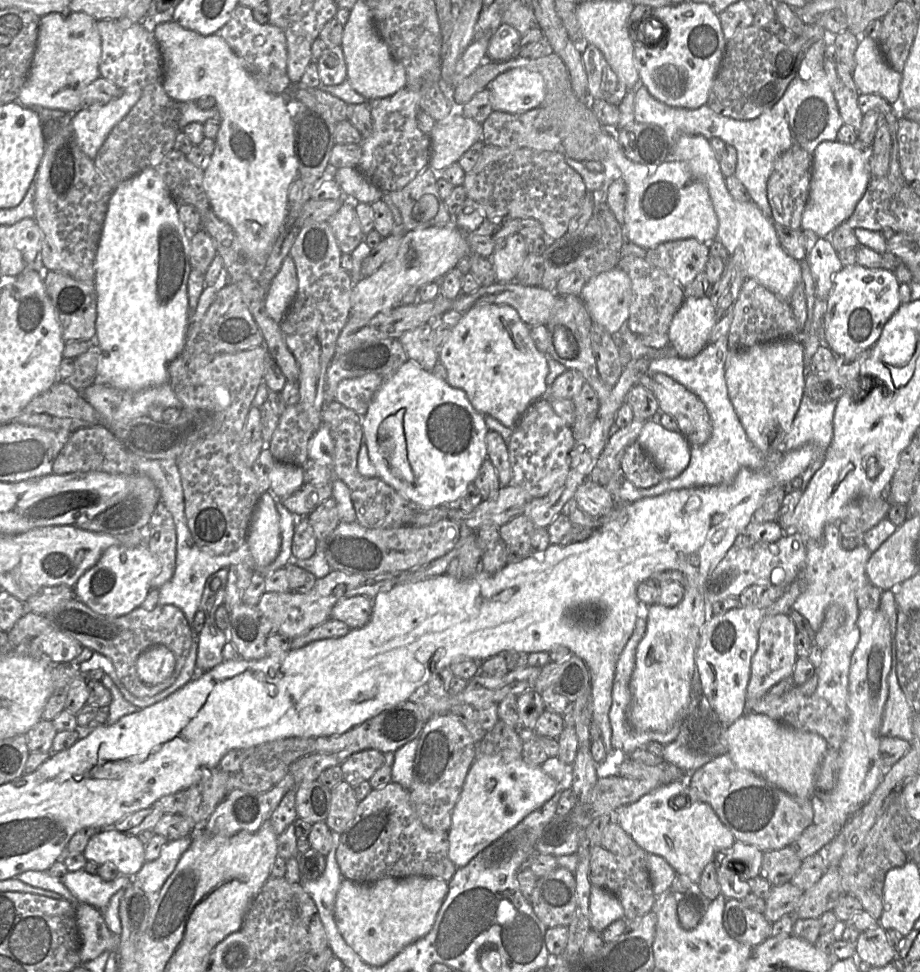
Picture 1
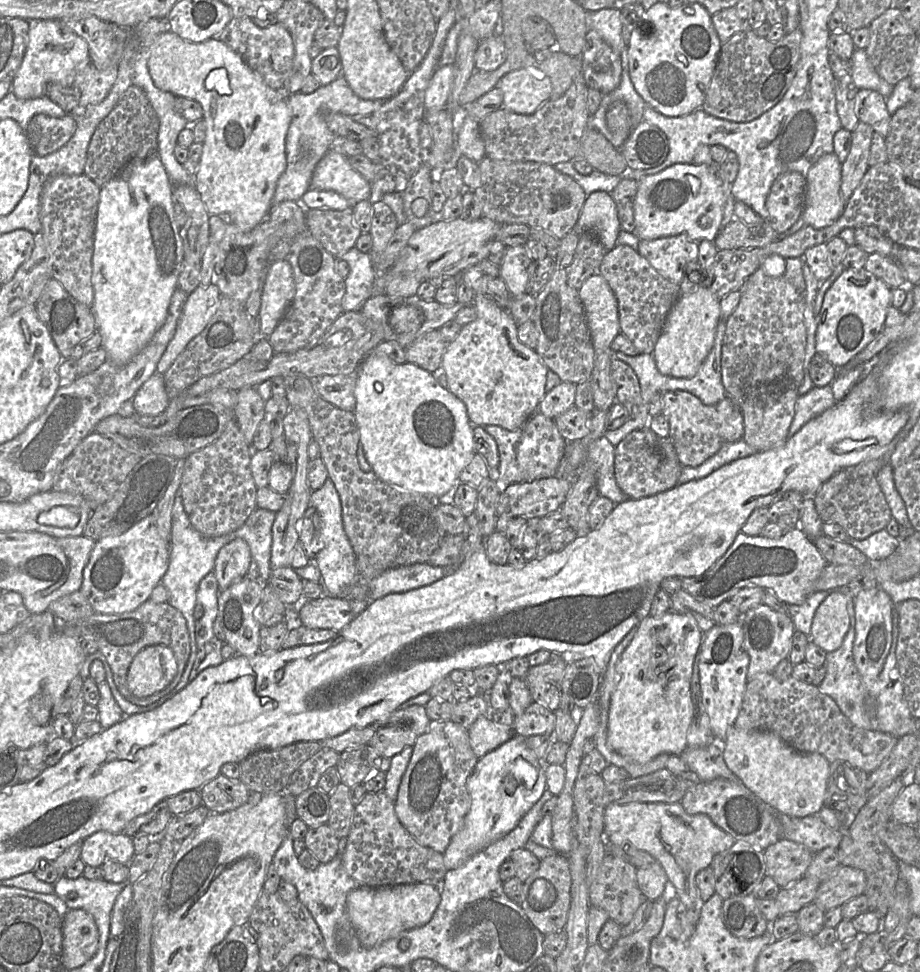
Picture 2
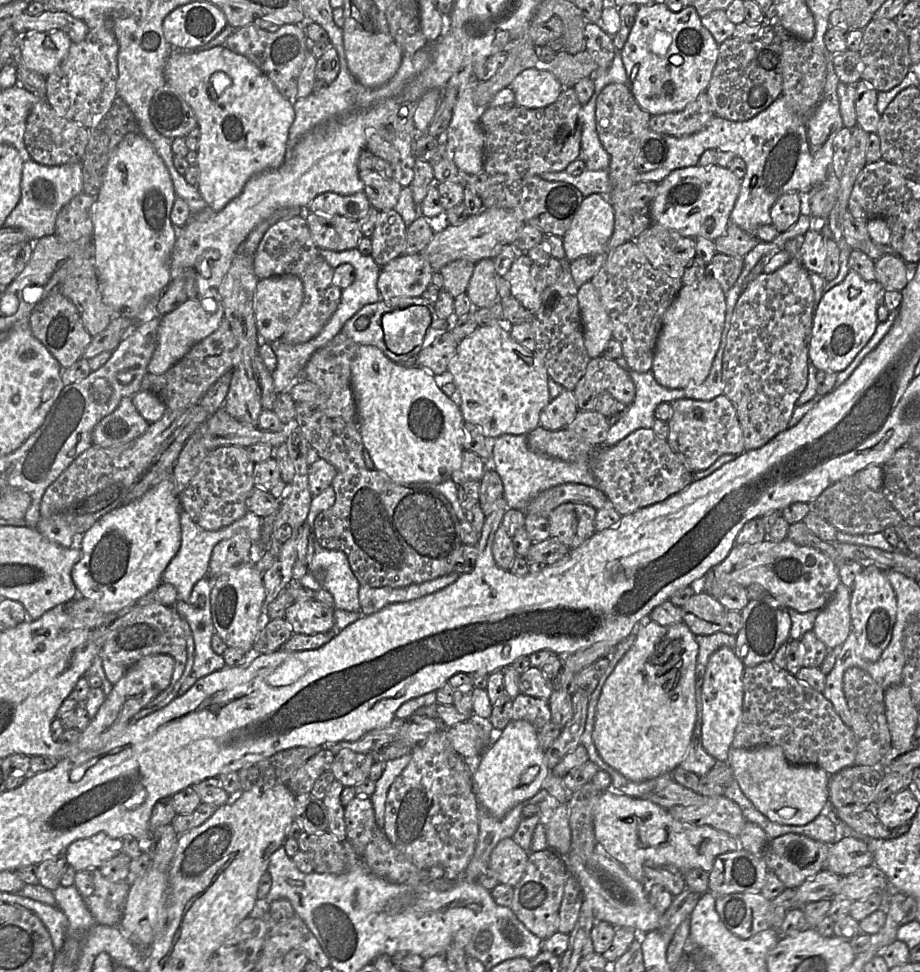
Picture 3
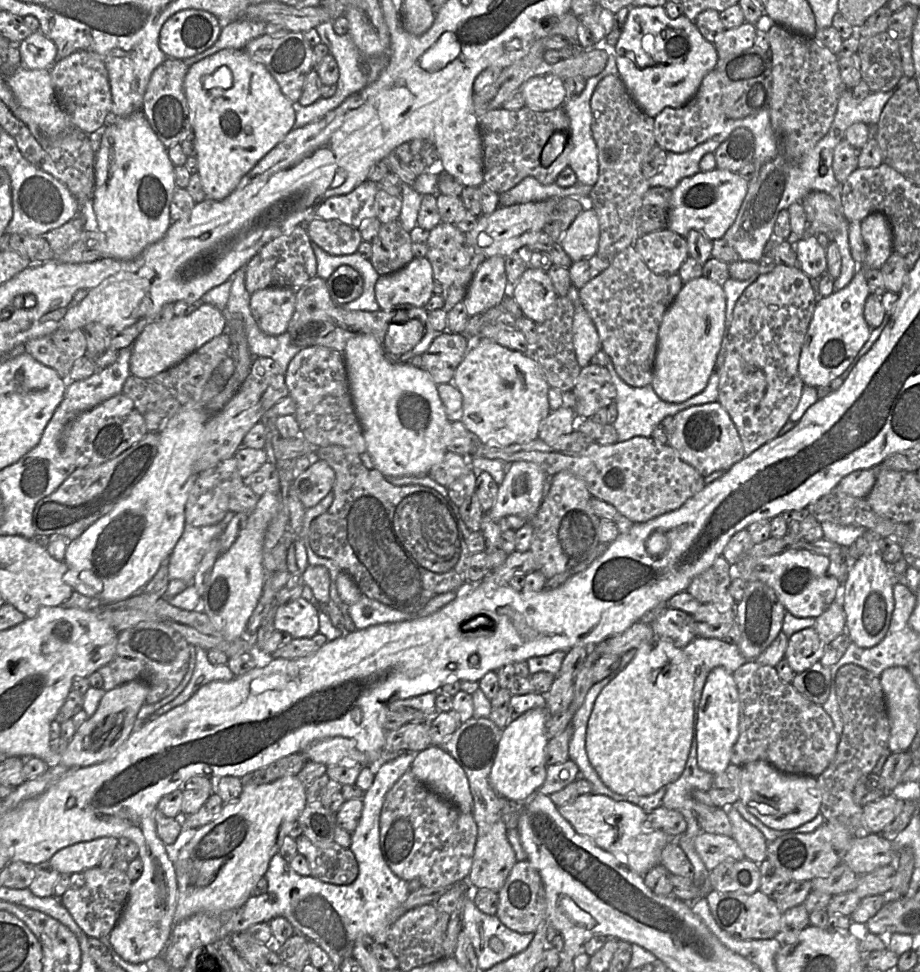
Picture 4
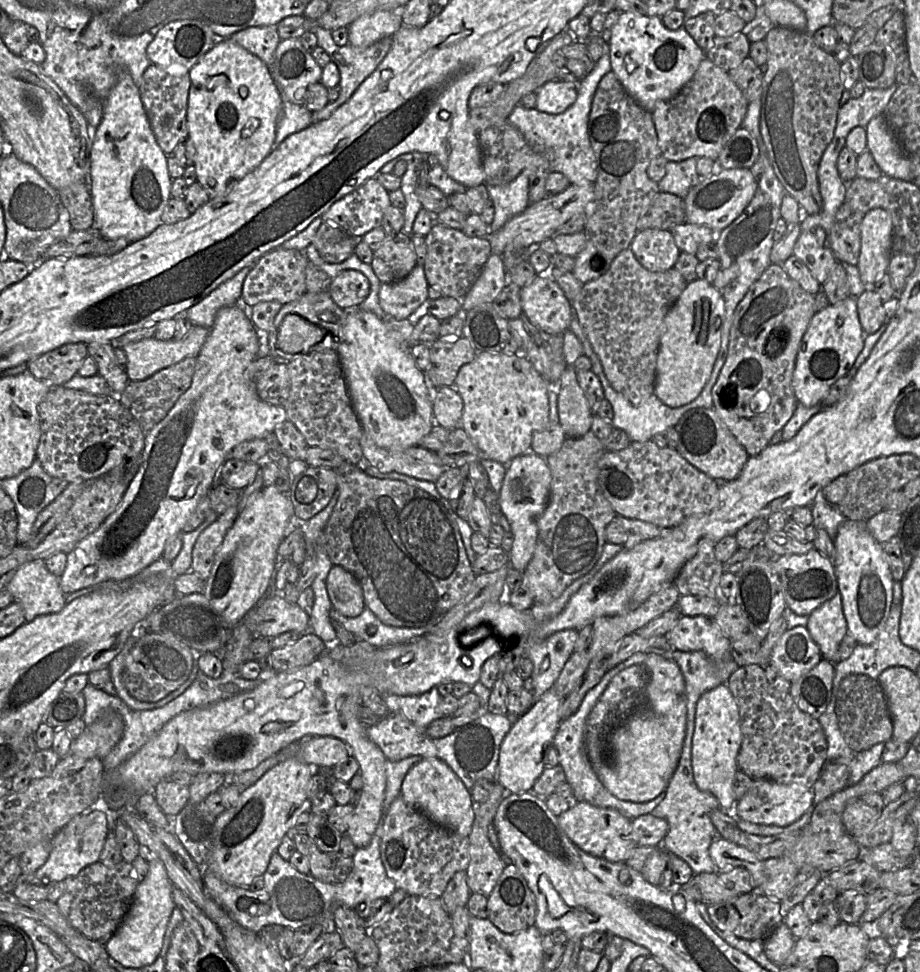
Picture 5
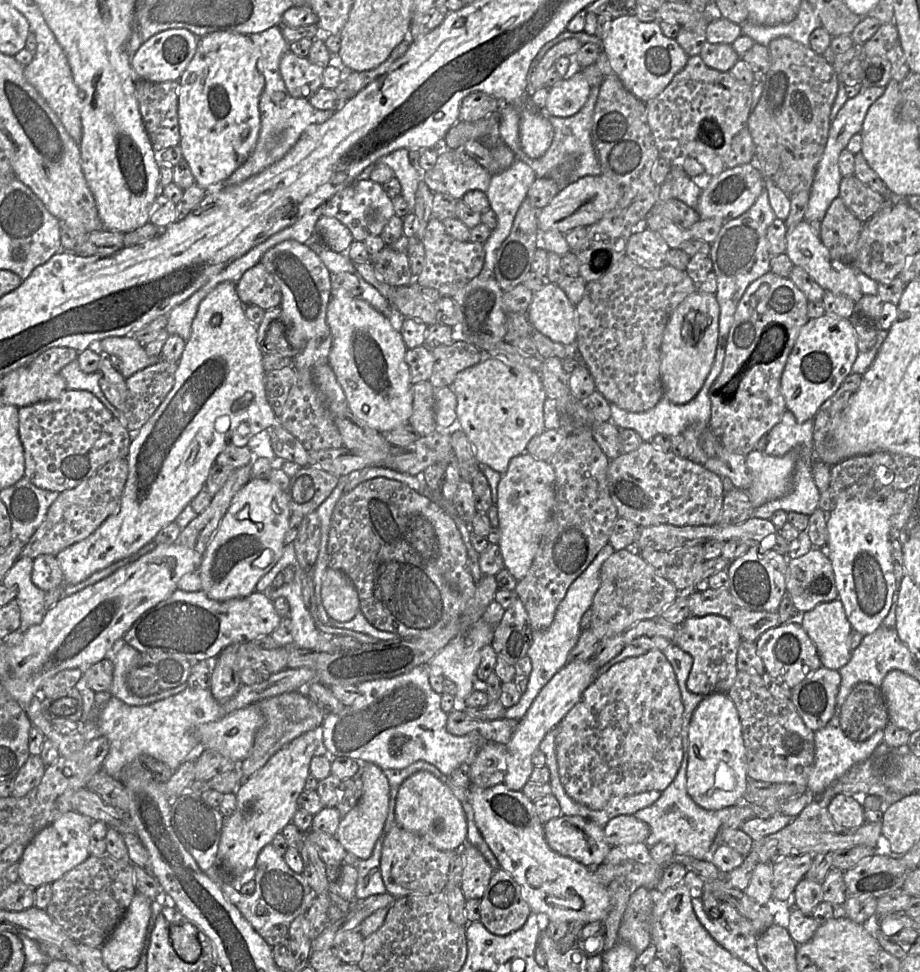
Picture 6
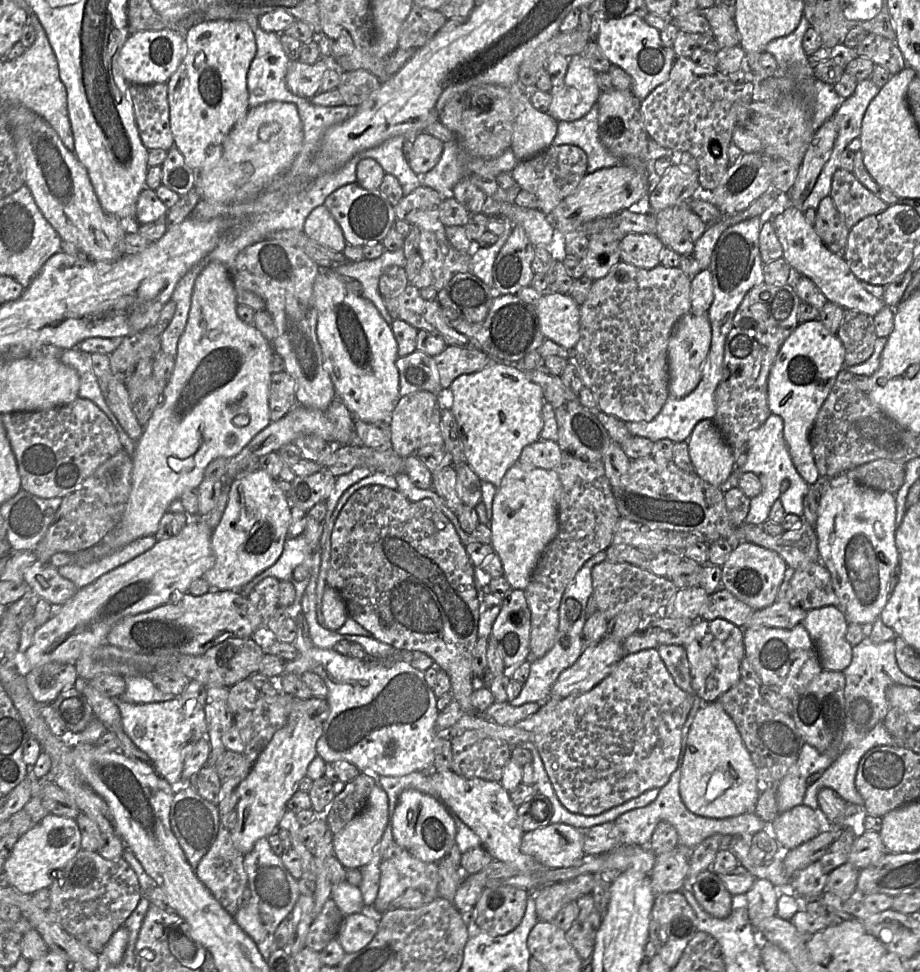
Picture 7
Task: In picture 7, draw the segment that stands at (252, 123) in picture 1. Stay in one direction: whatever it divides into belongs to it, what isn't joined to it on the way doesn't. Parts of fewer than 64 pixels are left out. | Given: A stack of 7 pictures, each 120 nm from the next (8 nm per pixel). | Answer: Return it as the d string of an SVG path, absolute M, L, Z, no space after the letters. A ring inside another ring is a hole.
M244 19L198 22L184 33L184 41L184 56L167 81L169 119L174 146L191 169L197 172L206 160L209 149L221 145L250 108L247 73L256 54L256 42L250 24Z

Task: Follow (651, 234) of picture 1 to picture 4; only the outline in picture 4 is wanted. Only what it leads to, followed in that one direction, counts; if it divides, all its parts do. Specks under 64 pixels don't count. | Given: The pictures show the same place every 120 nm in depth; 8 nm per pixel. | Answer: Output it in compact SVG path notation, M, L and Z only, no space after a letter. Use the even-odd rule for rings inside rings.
M715 168L699 171L683 178L672 190L672 203L667 228L686 237L691 230L699 230L711 240L724 237L734 223L748 191L749 181L737 172Z

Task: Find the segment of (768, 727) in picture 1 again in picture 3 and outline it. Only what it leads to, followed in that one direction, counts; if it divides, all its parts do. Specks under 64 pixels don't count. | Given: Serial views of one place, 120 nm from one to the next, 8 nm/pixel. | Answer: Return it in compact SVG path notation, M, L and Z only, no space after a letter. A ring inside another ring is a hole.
M765 745L751 749L730 748L728 763L733 769L742 792L763 815L782 825L803 826L812 822L821 813L827 812L829 782L831 775L816 765L794 765L785 757L780 746Z

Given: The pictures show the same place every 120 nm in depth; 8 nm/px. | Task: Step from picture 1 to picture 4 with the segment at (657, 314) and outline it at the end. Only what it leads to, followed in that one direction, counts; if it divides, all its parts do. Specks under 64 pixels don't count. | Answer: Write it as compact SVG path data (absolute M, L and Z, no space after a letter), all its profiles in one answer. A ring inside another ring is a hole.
M630 245L617 254L603 272L579 289L580 302L595 324L601 341L601 349L610 357L619 377L629 386L644 387L652 383L662 318L683 285L678 273L672 275L653 273L644 263L634 245Z

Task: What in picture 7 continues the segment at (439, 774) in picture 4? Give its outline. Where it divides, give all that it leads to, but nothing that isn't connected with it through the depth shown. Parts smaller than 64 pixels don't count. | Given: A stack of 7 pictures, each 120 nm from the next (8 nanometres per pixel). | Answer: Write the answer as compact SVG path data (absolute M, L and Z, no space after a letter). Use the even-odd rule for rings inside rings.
M407 789L398 798L392 818L392 832L395 843L411 855L424 862L438 863L456 843L457 828L448 808L439 799Z

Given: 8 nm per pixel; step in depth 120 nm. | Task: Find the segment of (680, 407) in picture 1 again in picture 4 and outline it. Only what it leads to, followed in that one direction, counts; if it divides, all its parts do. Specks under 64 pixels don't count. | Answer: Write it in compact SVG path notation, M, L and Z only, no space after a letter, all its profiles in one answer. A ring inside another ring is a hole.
M718 402L691 406L674 417L674 431L668 444L679 457L694 467L703 477L717 470L727 471L745 457L744 447L729 413Z

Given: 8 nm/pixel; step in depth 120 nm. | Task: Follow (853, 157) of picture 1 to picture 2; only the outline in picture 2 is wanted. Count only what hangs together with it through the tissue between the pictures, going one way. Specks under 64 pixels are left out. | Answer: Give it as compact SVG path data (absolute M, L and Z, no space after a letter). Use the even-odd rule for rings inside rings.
M834 152L822 155L806 176L802 218L805 225L824 228L843 213L846 202L840 194L842 163Z

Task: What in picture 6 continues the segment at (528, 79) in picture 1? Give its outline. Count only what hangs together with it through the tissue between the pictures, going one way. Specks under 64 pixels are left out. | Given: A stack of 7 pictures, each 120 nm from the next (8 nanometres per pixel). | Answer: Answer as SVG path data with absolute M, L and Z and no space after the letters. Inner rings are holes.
M582 68L571 73L548 89L545 113L555 117L570 117L586 103L591 86L584 77Z

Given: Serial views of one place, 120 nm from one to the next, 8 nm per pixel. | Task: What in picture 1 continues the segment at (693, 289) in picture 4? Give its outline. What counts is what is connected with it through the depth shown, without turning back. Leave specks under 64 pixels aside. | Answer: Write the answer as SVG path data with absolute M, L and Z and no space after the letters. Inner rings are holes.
M709 296L686 297L668 329L669 347L674 355L689 359L708 344L716 321L716 310Z

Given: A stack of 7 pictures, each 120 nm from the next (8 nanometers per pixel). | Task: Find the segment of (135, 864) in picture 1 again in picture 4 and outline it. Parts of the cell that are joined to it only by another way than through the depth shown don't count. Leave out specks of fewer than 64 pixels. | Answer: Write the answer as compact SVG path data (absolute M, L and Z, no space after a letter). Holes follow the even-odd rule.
M99 837L65 847L56 852L49 862L60 874L72 875L99 866L104 855L118 845L117 838Z

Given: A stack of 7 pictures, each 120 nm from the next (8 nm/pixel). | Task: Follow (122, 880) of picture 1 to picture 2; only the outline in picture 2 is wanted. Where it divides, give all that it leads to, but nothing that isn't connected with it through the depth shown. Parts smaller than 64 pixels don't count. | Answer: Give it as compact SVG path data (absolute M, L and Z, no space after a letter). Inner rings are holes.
M62 875L53 885L54 893L65 902L68 909L82 909L93 917L99 933L98 954L100 949L106 949L110 939L109 931L112 908L119 893L126 886L126 882L112 883L107 882L103 878L100 880L89 880L83 875L76 879L69 879Z

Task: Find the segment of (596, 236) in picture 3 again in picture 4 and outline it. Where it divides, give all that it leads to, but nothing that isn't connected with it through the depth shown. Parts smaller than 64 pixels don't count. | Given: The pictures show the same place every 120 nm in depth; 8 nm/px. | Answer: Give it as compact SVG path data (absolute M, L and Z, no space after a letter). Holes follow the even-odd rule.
M585 207L575 218L575 220L572 222L570 227L566 230L566 232L562 235L560 240L554 240L559 241L562 248L566 252L566 254L569 256L569 258L572 260L572 262L577 262L583 259L590 258L593 256L597 249L599 244L599 238L600 238L600 229L599 229L599 220L595 213L595 211L591 208Z

